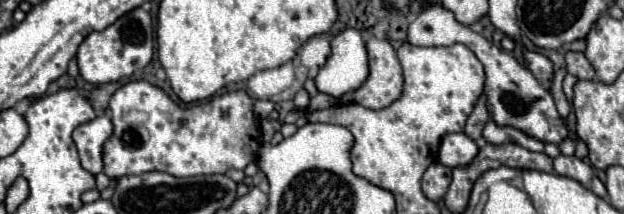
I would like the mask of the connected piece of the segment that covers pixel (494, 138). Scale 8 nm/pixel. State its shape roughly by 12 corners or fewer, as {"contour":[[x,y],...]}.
{"contour":[[489,121],[483,139],[491,145],[515,143],[543,153],[543,143]]}

